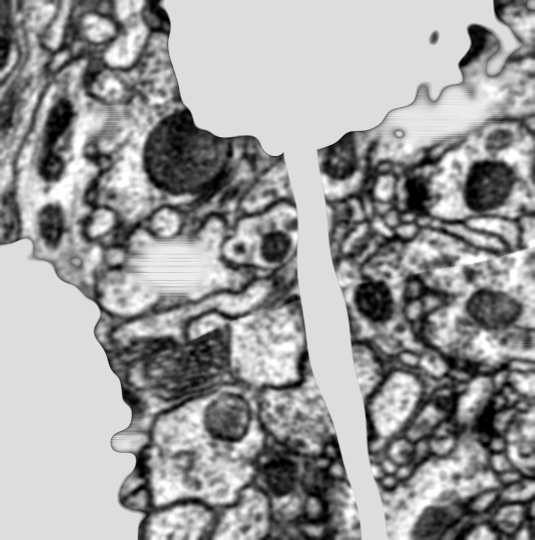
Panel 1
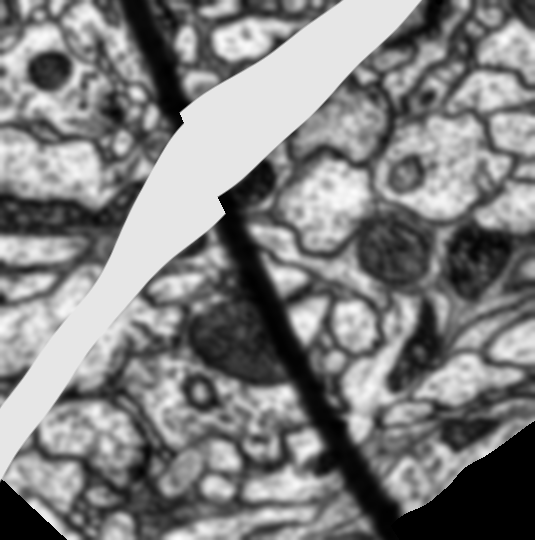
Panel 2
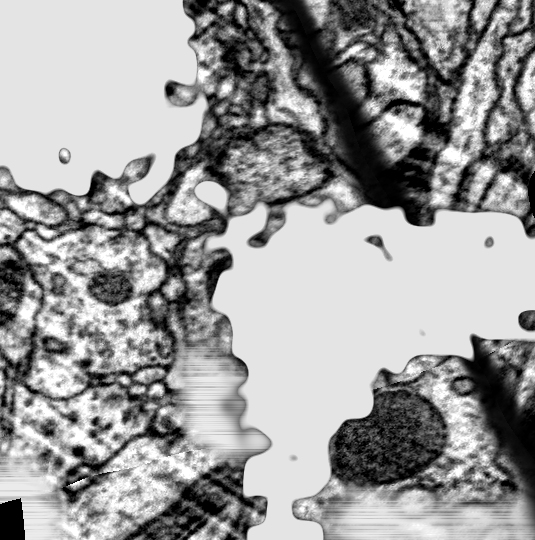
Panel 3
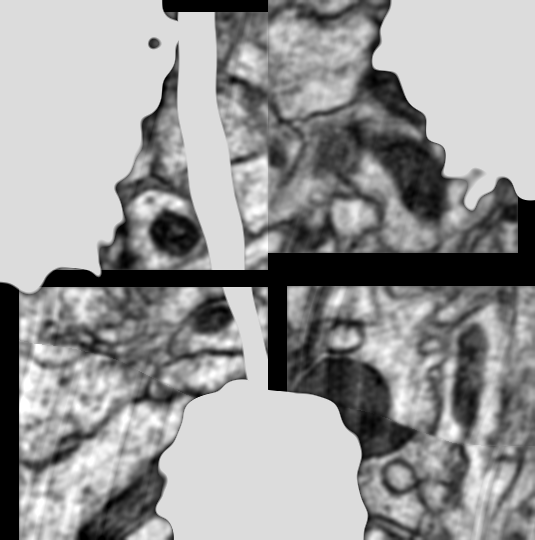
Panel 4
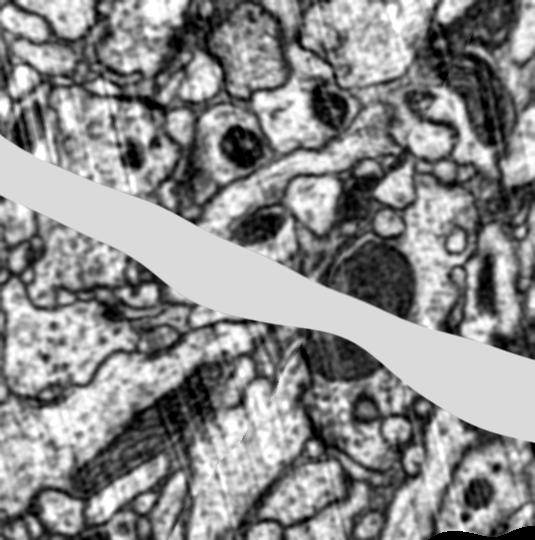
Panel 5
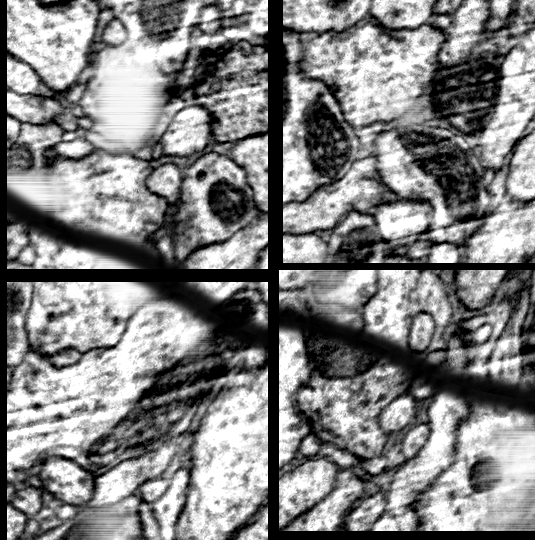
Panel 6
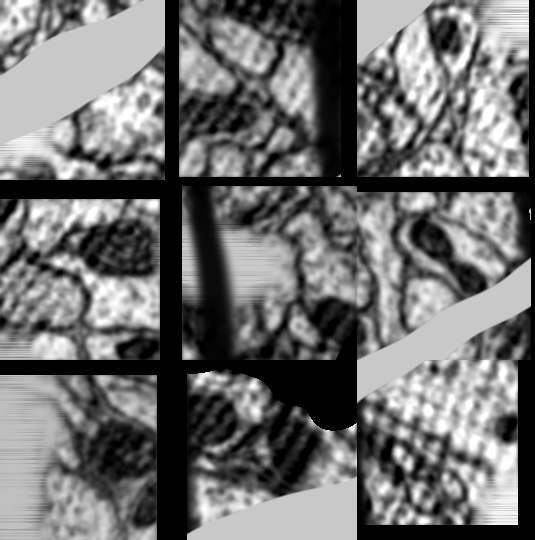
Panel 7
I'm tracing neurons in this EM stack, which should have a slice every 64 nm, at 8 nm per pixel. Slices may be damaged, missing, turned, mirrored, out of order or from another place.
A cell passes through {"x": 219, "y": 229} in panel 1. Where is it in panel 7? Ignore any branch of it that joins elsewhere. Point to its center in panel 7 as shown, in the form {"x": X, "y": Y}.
{"x": 432, "y": 308}

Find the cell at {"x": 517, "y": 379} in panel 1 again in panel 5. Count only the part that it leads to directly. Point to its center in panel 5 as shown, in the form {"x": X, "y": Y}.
{"x": 50, "y": 59}

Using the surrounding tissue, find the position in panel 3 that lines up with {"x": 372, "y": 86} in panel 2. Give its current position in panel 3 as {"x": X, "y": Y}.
{"x": 266, "y": 133}

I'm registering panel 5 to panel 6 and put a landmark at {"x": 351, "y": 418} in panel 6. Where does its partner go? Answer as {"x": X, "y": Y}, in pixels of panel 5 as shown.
{"x": 352, "y": 419}

